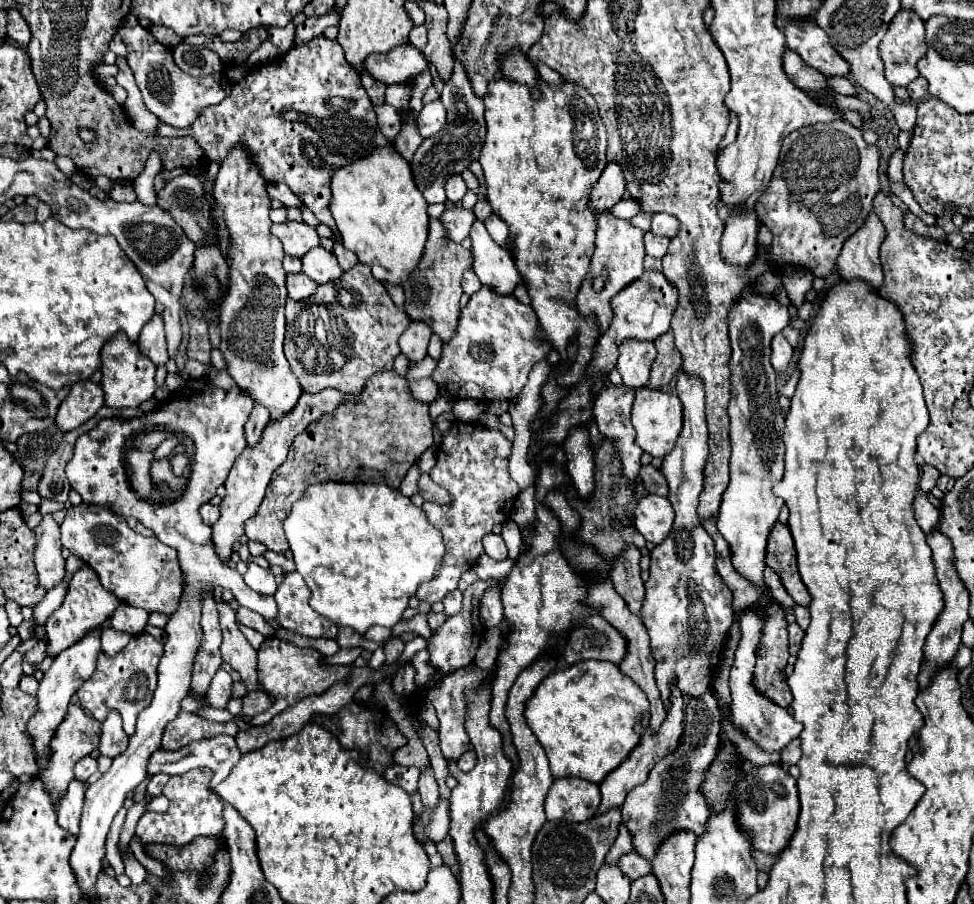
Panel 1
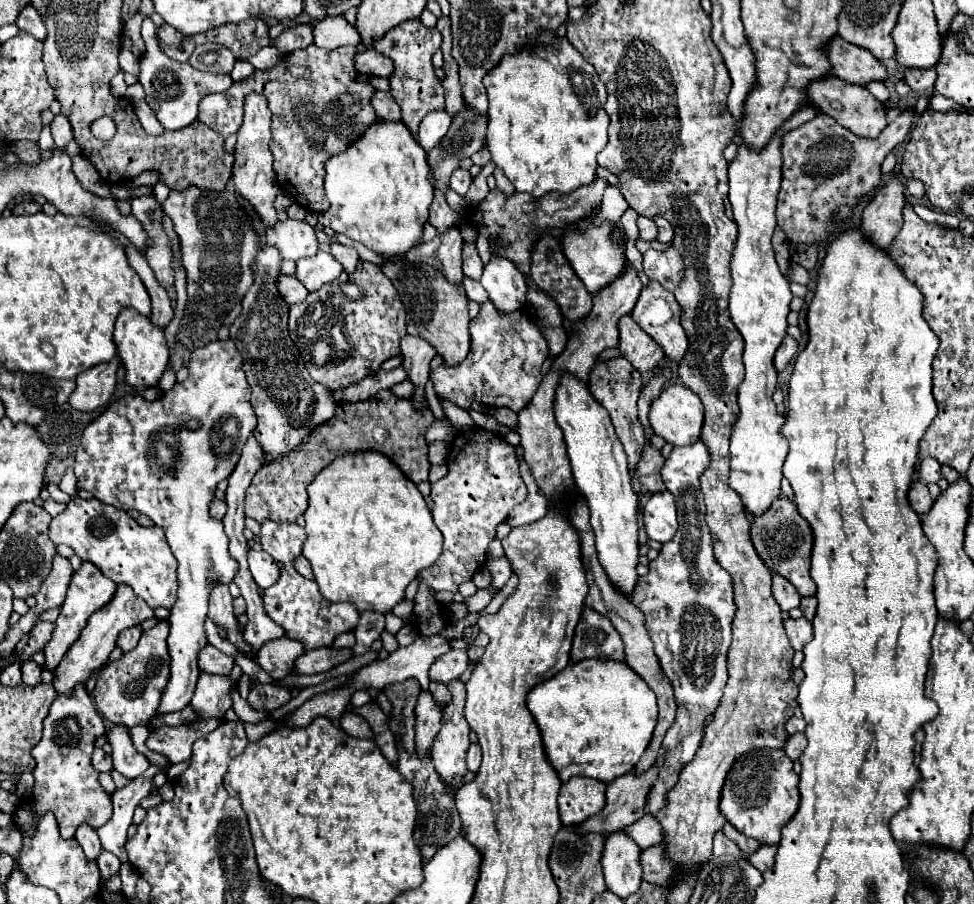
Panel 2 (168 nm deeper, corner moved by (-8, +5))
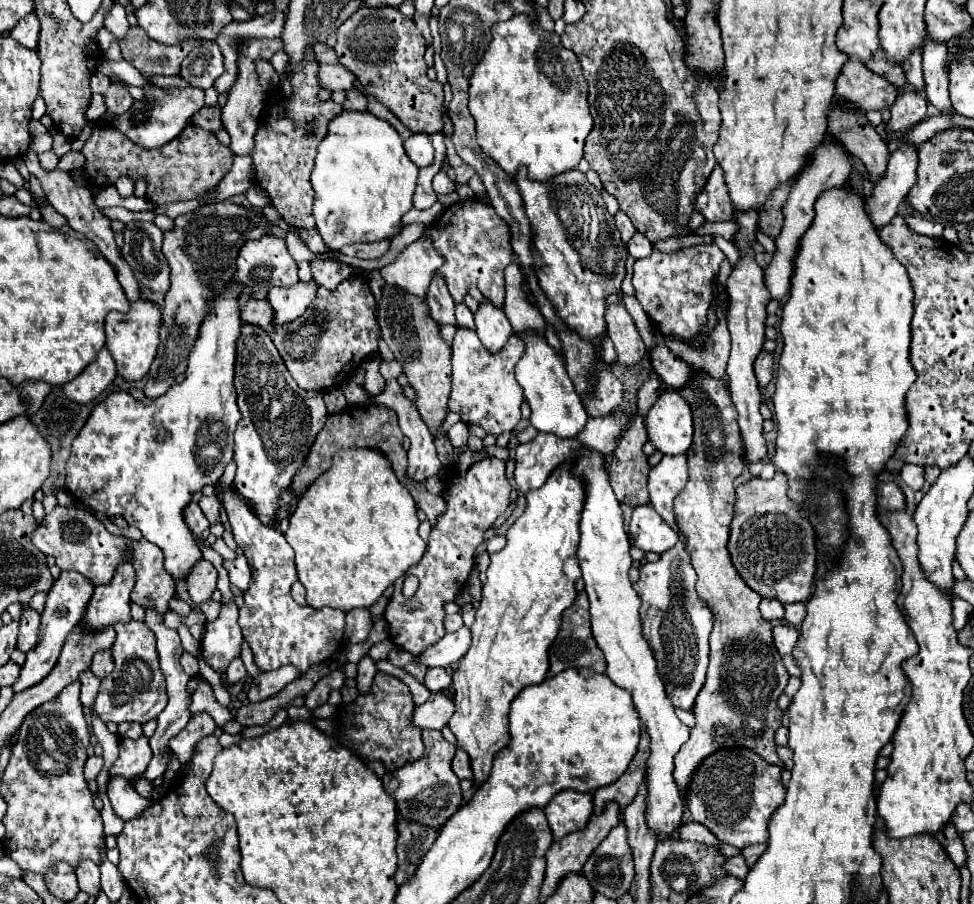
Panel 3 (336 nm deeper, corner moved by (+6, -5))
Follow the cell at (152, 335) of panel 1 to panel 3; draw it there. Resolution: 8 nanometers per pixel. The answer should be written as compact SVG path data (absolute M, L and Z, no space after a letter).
M28 150L28 152L24 154L24 162L26 162L28 170L40 180L48 202L68 220L68 226L70 226L72 230L84 234L88 240L92 240L92 242L96 244L96 248L104 254L104 258L116 268L118 282L122 284L122 288L124 288L128 300L130 300L132 304L138 302L138 300L142 298L142 296L140 296L140 284L136 282L136 278L134 278L134 274L132 274L132 268L128 266L128 262L124 262L124 258L122 258L122 254L120 254L120 248L118 248L116 242L114 242L114 232L112 232L112 228L110 228L110 218L104 216L104 214L100 212L100 208L94 204L92 190L86 188L86 186L78 186L78 184L72 180L70 174L60 172L58 168L56 168L52 174L44 174L44 170L40 170L38 156L36 156L36 152L32 152L32 150Z

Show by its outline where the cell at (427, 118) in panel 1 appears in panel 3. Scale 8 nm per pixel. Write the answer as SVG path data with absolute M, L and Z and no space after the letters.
M412 134L406 142L404 142L406 154L408 158L418 166L430 166L434 160L434 148L432 148L432 140L428 134Z

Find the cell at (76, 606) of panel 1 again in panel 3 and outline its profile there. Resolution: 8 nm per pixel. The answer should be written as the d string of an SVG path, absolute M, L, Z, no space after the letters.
M62 572L60 578L52 584L52 588L48 592L44 614L42 614L42 626L40 626L38 644L36 644L34 650L30 650L26 654L26 662L22 664L20 678L18 678L16 686L12 686L14 692L22 692L22 690L42 682L48 676L48 672L54 668L54 664L56 664L56 660L58 660L58 656L62 652L62 646L64 646L68 634L80 624L92 594L94 594L94 584L88 578L84 578L84 576L76 574L76 572Z

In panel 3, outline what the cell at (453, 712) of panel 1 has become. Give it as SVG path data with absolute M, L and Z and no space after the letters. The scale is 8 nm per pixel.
M424 730L422 742L424 742L422 758L408 766L402 766L400 770L396 770L396 774L390 774L390 782L386 784L386 788L396 798L398 810L404 814L404 818L416 820L424 826L440 828L462 806L460 780L452 772L452 758L456 746L448 744L440 730Z

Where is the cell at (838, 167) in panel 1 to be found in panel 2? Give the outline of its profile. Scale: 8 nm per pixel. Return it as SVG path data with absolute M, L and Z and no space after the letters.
M906 106L906 110L890 122L878 138L860 138L822 112L814 120L786 132L780 148L782 188L776 208L778 226L784 230L786 238L800 244L826 242L828 234L834 234L836 230L836 224L830 222L832 216L836 216L838 222L846 220L852 216L856 202L880 184L880 164L890 150L906 140L914 116L914 106Z

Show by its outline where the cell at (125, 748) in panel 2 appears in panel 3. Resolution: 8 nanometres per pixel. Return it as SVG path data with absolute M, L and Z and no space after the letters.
M112 776L112 780L108 782L108 798L114 812L124 820L134 818L134 814L140 814L140 810L144 810L144 806L150 806L150 800L142 798L122 776Z

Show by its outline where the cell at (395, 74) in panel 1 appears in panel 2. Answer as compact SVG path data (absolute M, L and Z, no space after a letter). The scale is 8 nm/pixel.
M372 48L370 50L360 50L354 56L354 66L358 68L358 72L362 76L384 76L384 78L388 78L394 70L392 60L388 60L386 56L378 54Z

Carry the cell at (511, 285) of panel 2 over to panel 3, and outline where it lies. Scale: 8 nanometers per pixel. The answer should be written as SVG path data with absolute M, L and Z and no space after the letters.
M484 296L482 302L478 304L478 312L474 314L474 320L476 320L476 332L482 340L482 344L492 352L502 350L504 342L512 334L512 326L508 322L506 314L502 312L502 308L494 306Z

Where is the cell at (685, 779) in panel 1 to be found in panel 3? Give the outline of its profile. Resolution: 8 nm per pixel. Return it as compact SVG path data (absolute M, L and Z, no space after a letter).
M734 856L734 858L726 858L724 860L724 872L728 872L728 874L732 874L732 876L736 876L736 878L746 878L746 874L748 874L748 866L746 866L746 862L744 862L744 858L742 856Z

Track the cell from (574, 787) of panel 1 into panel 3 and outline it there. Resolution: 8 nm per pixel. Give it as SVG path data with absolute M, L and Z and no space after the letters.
M562 790L544 808L554 840L560 840L570 832L582 830L588 824L592 812L594 812L592 794L576 790Z

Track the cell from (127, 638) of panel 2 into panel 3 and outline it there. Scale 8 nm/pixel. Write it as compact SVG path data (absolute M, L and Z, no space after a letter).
M112 648L108 650L100 650L94 654L92 658L92 666L90 670L98 676L98 678L106 678L112 670L114 670L114 658L112 658Z

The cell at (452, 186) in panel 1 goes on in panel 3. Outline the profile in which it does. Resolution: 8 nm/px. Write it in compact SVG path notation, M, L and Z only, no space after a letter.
M440 170L440 172L434 176L432 186L434 186L434 192L436 192L436 194L452 194L454 188L456 188L456 184L448 178L448 174L446 174L444 170Z

